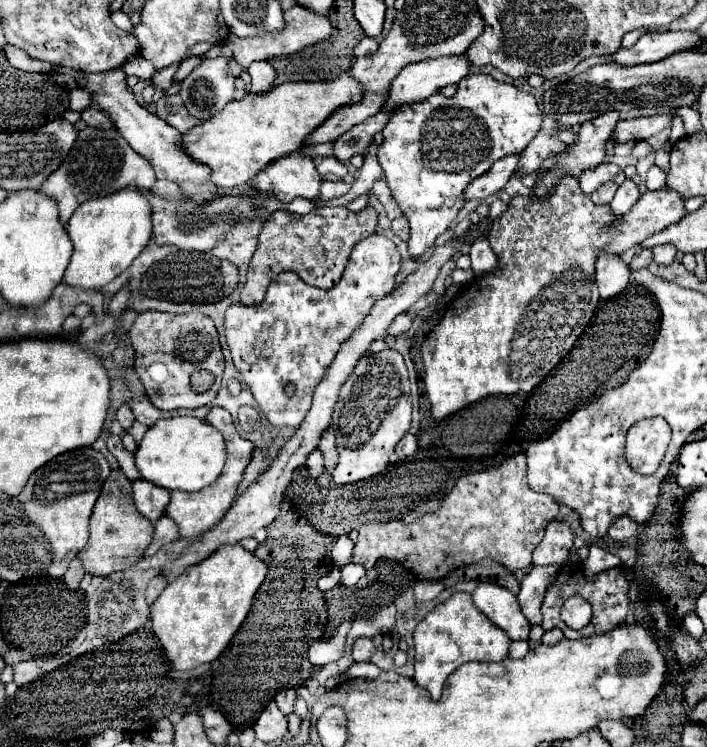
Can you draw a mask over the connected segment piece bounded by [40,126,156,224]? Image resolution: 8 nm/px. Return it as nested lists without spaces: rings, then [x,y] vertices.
[[[86,126],[78,132],[78,138],[66,160],[58,166],[56,172],[50,174],[50,178],[40,186],[40,190],[58,200],[60,222],[66,224],[72,212],[86,200],[112,194],[114,190],[120,190],[124,186],[140,186],[150,190],[154,182],[156,176],[152,166],[132,150],[132,146],[122,138],[122,134],[116,128],[102,130]]]

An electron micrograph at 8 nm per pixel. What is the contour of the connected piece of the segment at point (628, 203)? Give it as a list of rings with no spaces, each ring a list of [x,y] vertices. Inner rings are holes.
[[[626,178],[626,182],[618,188],[614,200],[610,202],[610,208],[612,208],[614,218],[622,218],[622,216],[636,204],[638,198],[640,198],[638,186],[636,186],[630,178]]]

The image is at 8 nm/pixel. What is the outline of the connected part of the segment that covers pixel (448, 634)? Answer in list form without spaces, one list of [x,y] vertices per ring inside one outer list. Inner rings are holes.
[[[458,592],[452,594],[446,602],[438,604],[432,612],[428,612],[414,630],[414,682],[426,688],[432,700],[440,700],[446,678],[462,664],[478,660],[478,662],[500,662],[508,658],[510,638],[504,630],[496,628],[472,602],[470,594]]]

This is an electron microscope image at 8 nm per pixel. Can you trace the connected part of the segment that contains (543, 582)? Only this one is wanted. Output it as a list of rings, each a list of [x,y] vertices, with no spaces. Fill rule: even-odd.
[[[532,566],[532,570],[526,574],[526,578],[520,582],[520,592],[518,592],[518,602],[520,608],[530,624],[540,624],[542,622],[542,598],[548,582],[554,580],[558,566]]]

